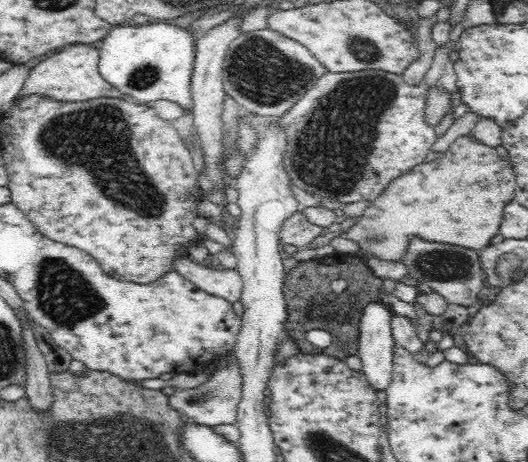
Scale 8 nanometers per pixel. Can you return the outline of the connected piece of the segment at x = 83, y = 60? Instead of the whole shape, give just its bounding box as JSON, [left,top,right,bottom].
[18,44,127,101]

